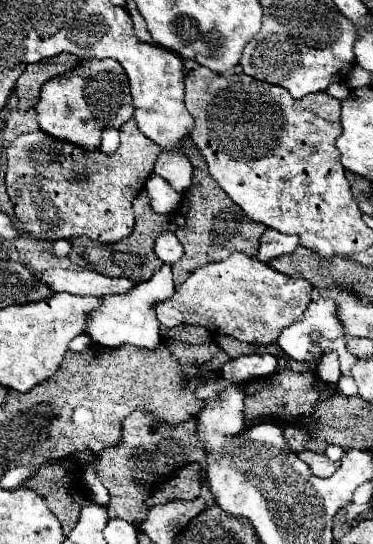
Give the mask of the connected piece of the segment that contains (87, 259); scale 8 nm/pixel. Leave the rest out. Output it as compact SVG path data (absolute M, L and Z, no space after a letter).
M145 190L139 192L139 196L133 200L133 210L135 210L137 222L135 222L133 234L129 238L125 238L123 242L117 242L117 244L101 244L101 242L91 242L89 238L73 238L71 240L69 260L75 262L81 268L95 266L95 270L99 270L99 274L103 274L103 276L129 278L135 284L141 284L141 282L149 280L161 268L161 264L163 264L157 258L157 254L153 252L155 238L163 232L163 226L173 226L173 216L159 218L159 214L151 212L149 198L147 198L147 192Z

